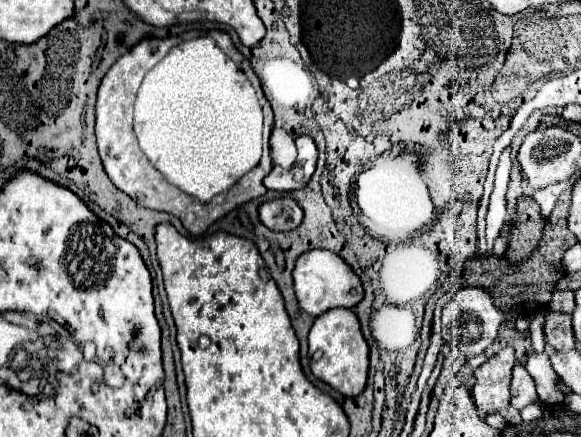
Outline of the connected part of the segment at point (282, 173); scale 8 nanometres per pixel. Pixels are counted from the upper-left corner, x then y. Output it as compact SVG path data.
M297 136L295 144L297 144L297 150L299 150L295 164L291 168L275 166L271 170L271 174L265 178L265 186L269 190L291 192L291 190L303 188L309 182L309 178L313 176L315 164L317 164L317 146L315 146L313 138Z

